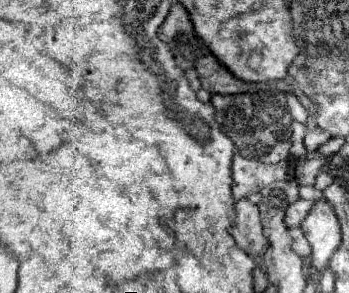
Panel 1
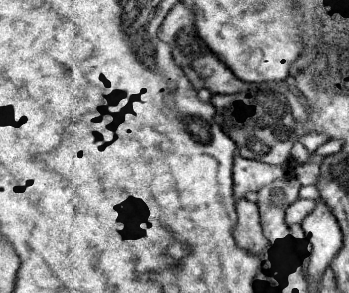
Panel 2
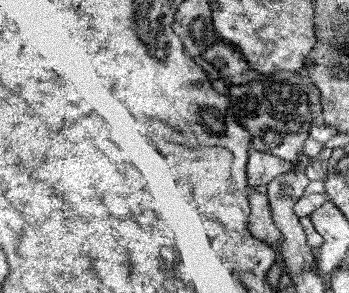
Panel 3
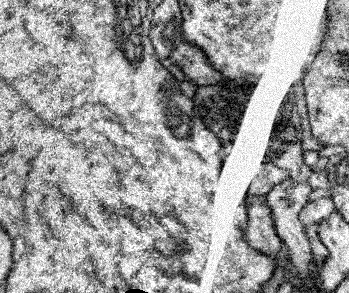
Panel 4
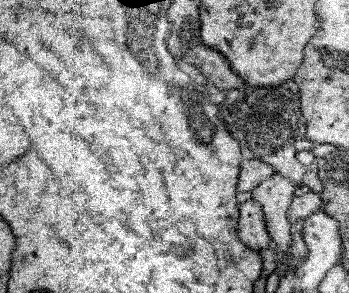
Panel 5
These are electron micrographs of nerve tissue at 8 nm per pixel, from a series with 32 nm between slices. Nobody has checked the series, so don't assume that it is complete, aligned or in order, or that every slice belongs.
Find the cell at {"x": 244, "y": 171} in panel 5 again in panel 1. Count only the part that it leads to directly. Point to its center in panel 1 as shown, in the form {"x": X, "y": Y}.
{"x": 249, "y": 176}

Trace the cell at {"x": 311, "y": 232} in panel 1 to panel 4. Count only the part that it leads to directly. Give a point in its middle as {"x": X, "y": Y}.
{"x": 342, "y": 242}

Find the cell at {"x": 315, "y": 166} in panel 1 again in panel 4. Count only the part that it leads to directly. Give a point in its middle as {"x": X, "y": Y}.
{"x": 320, "y": 178}

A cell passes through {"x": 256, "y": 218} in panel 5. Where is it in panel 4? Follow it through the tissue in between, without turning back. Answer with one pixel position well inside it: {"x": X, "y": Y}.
{"x": 260, "y": 234}

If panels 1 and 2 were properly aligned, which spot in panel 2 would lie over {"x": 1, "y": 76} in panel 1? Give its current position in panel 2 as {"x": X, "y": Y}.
{"x": 1, "y": 76}

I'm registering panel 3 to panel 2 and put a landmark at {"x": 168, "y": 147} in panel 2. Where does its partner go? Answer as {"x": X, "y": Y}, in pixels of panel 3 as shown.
{"x": 179, "y": 140}

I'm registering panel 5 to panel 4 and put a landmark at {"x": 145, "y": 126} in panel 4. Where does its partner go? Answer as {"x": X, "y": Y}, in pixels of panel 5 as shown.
{"x": 166, "y": 131}

